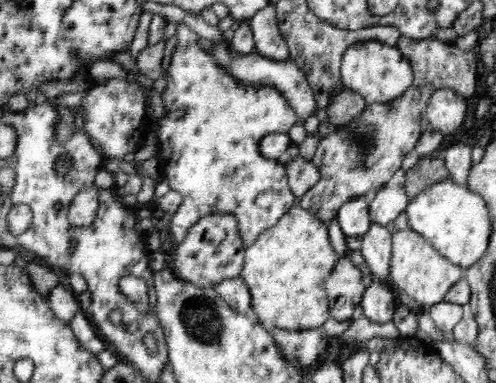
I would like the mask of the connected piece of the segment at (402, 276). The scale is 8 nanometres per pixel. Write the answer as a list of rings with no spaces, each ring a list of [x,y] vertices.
[[[411,228],[392,233],[392,254],[390,261],[391,282],[405,290],[413,300],[422,306],[433,306],[443,300],[446,292],[463,277],[462,266],[447,261],[433,245]]]

